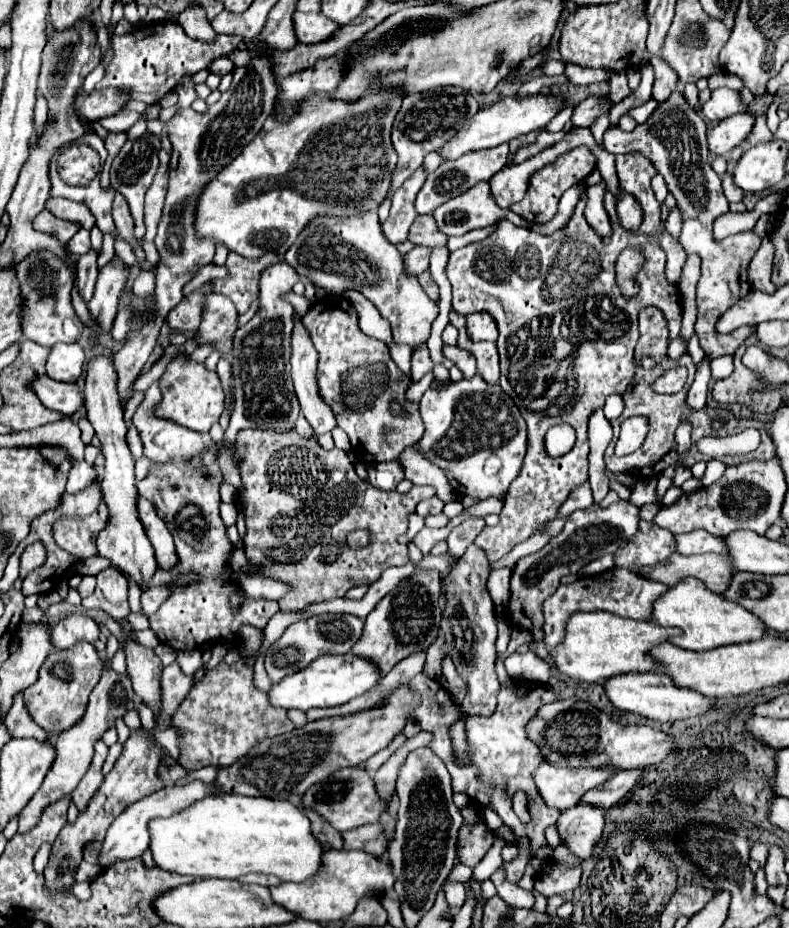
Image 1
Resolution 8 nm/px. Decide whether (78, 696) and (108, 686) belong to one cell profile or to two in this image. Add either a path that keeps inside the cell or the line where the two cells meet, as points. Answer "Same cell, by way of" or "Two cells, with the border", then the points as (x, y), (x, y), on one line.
Two cells, with the border (62, 732), (65, 732), (76, 722), (79, 722), (79, 719), (82, 719), (91, 691), (97, 686), (102, 677), (102, 672), (107, 666)

